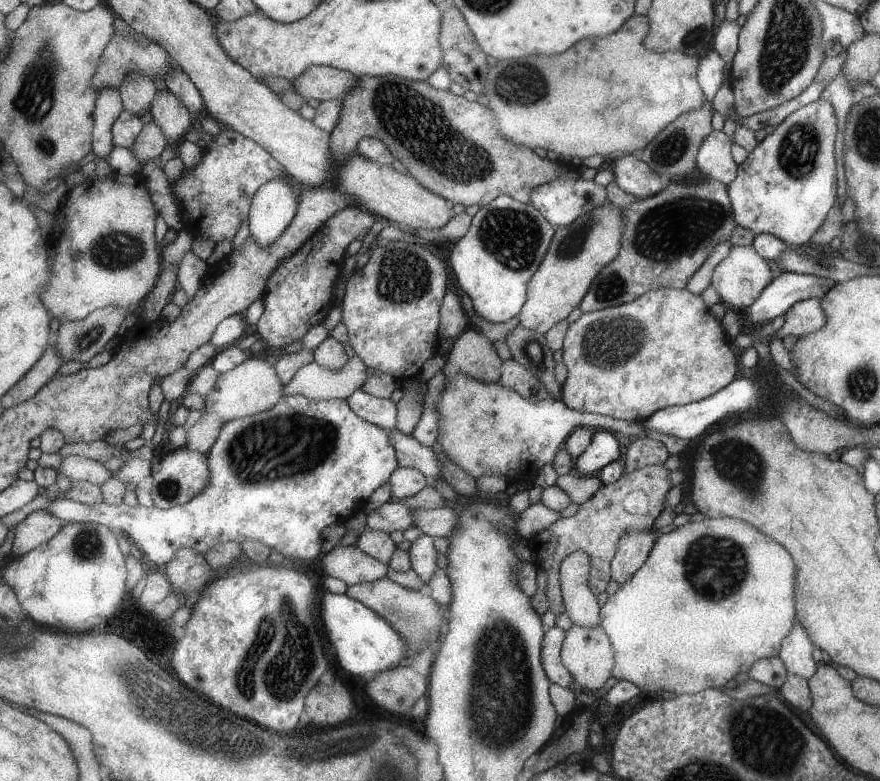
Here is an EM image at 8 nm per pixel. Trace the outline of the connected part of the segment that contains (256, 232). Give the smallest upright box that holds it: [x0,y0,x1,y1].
[249,178,300,247]

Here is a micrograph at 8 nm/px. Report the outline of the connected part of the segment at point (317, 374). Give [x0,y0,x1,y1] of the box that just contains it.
[282,354,367,400]

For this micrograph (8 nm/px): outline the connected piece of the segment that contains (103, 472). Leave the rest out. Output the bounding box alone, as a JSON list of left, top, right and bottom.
[58,456,114,486]

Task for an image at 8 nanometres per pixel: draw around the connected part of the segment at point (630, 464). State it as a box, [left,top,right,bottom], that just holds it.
[625,434,671,472]

